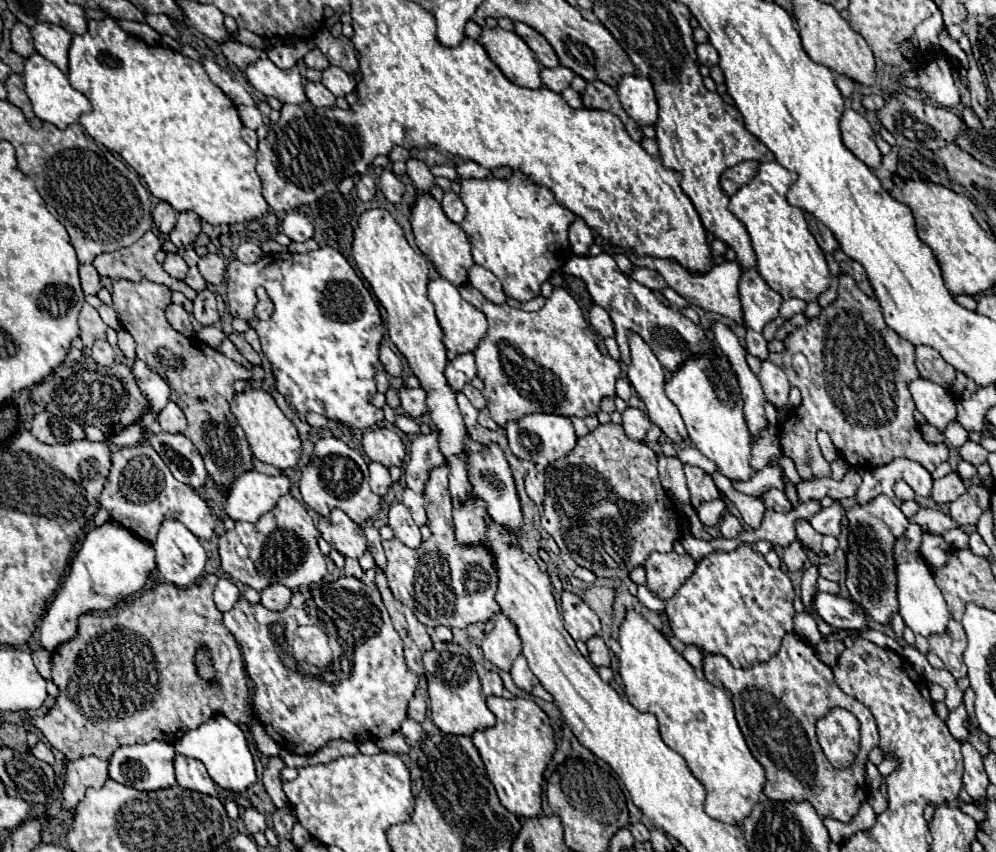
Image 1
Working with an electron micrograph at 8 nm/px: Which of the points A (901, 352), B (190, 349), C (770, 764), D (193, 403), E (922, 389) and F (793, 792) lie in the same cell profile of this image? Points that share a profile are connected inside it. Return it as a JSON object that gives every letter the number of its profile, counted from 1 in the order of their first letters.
{"A":1,"B":2,"C":3,"D":2,"E":4,"F":3}

